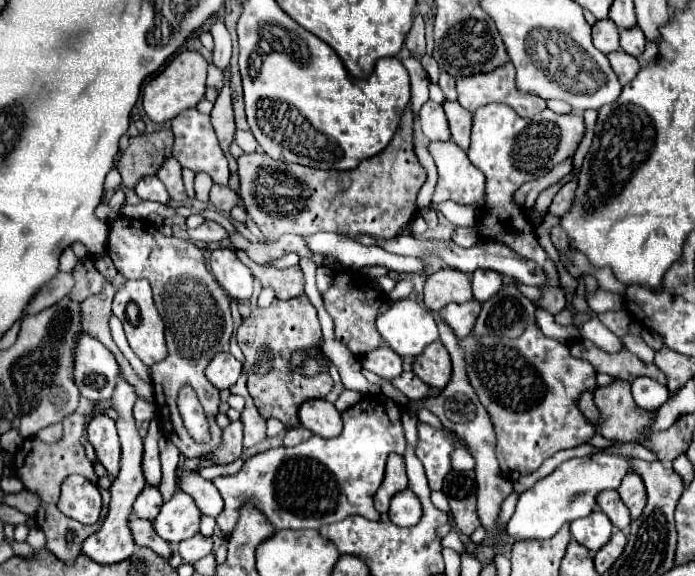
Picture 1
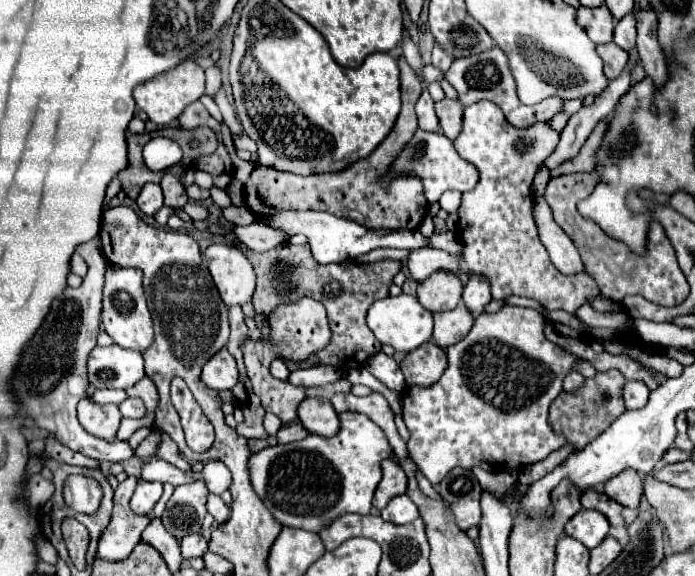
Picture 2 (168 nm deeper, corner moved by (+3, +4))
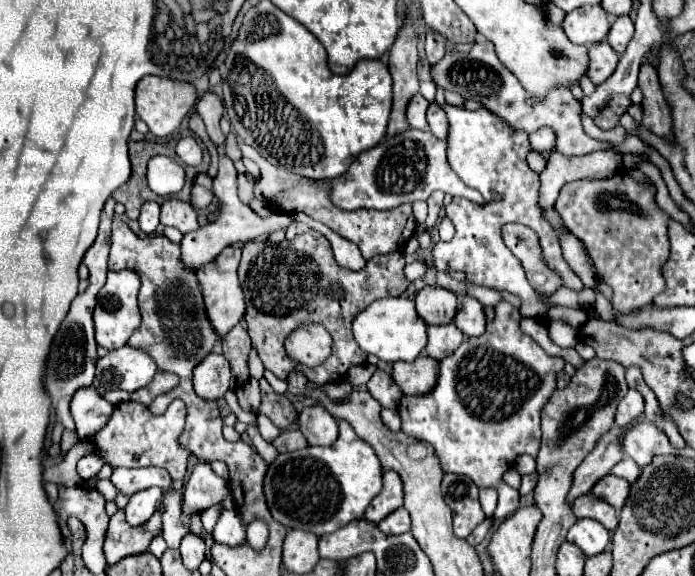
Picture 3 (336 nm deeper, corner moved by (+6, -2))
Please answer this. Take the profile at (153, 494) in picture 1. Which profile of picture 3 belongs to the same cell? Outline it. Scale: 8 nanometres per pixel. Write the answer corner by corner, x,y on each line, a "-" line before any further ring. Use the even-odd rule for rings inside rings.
147,488
133,494
125,506
125,516
131,526
145,524
161,502
161,488

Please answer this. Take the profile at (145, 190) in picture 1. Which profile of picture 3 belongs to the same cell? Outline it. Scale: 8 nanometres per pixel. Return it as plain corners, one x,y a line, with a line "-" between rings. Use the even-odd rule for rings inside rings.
147,202
147,204
141,208
139,226
141,226
143,234
153,234
153,232
155,232
155,228
159,226
159,204

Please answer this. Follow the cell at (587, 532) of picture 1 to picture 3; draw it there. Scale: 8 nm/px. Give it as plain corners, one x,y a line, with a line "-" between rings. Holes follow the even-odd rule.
577,520
569,532
567,532
567,540
577,544
585,556
595,556
605,552
607,544
609,544
609,532
597,524
595,520

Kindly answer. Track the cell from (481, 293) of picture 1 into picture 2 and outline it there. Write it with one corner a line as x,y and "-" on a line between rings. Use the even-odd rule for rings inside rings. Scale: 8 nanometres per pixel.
470,274
470,280
468,280
468,284
464,286
462,300
464,300
466,308
468,308
474,316
480,316
480,314
484,312
484,306
492,300
488,278
484,278
484,276
480,276
480,274

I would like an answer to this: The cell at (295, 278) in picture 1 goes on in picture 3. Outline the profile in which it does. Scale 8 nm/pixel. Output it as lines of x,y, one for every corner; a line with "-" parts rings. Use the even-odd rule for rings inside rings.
307,230
297,234
293,240
283,240
279,244
253,240
243,246
243,258
239,264
239,280
245,294
245,322
251,336
253,348
257,350
263,366
271,370
277,378
285,376
295,368
295,362
287,356
281,340
269,340
269,324
321,324
329,330
333,338
333,354
317,368
301,366
305,376
317,384
329,384
345,378
347,370
357,364
365,364
367,354
357,348
353,340
351,322
377,298
401,296
409,280
403,274
405,258
401,252
375,256
359,272
351,272
339,266
333,258
329,240
315,232

